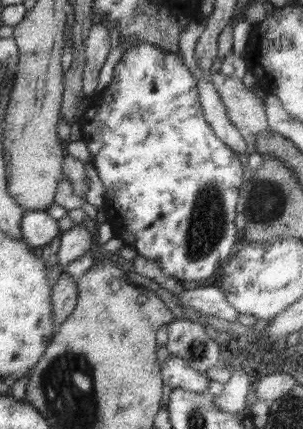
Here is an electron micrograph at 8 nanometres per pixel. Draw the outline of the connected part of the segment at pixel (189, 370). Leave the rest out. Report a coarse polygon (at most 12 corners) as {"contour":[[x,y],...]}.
{"contour":[[183,359],[162,364],[166,385],[219,395],[225,385],[210,380]]}

